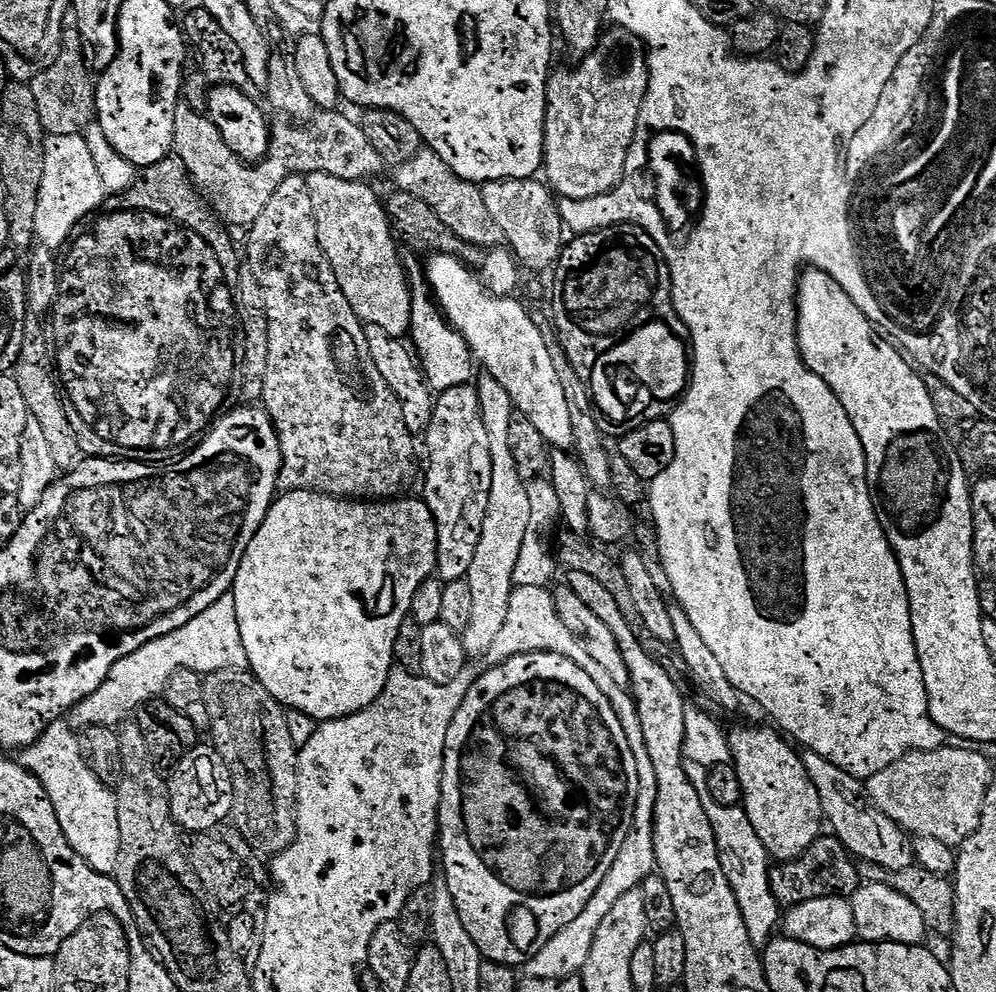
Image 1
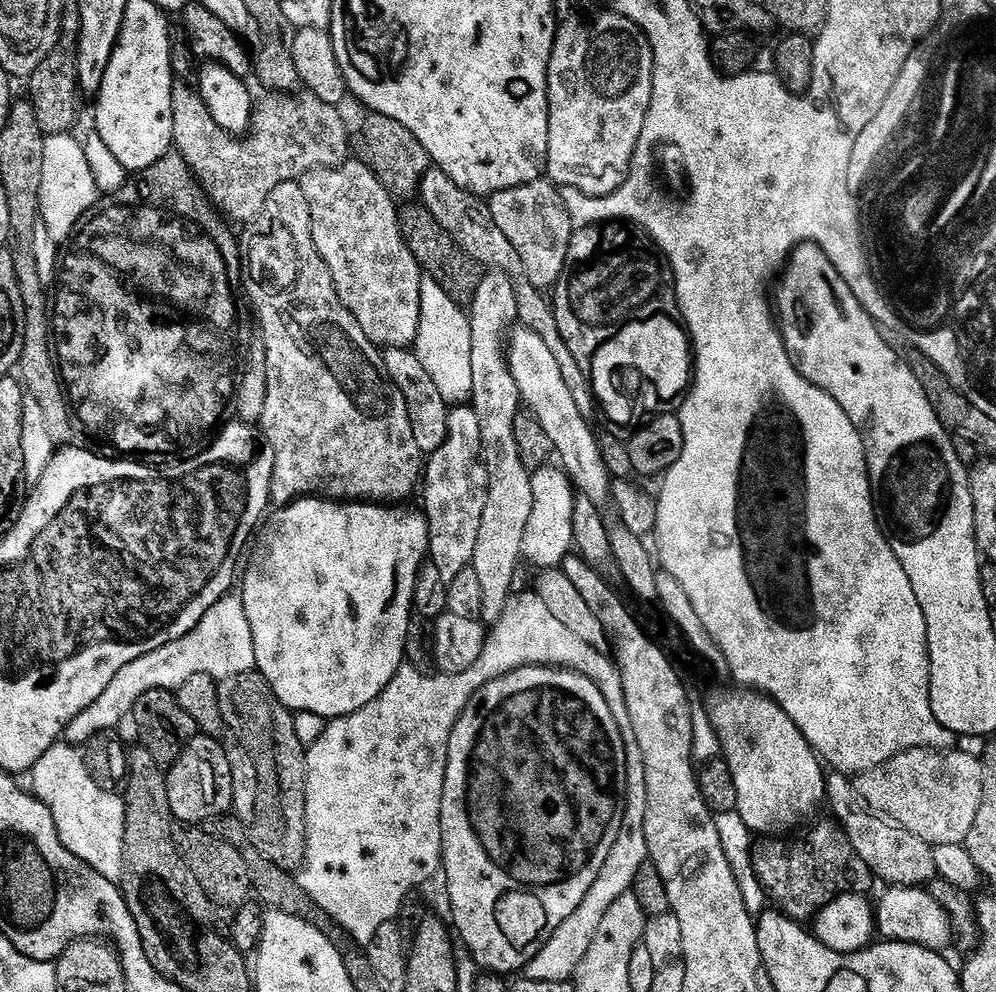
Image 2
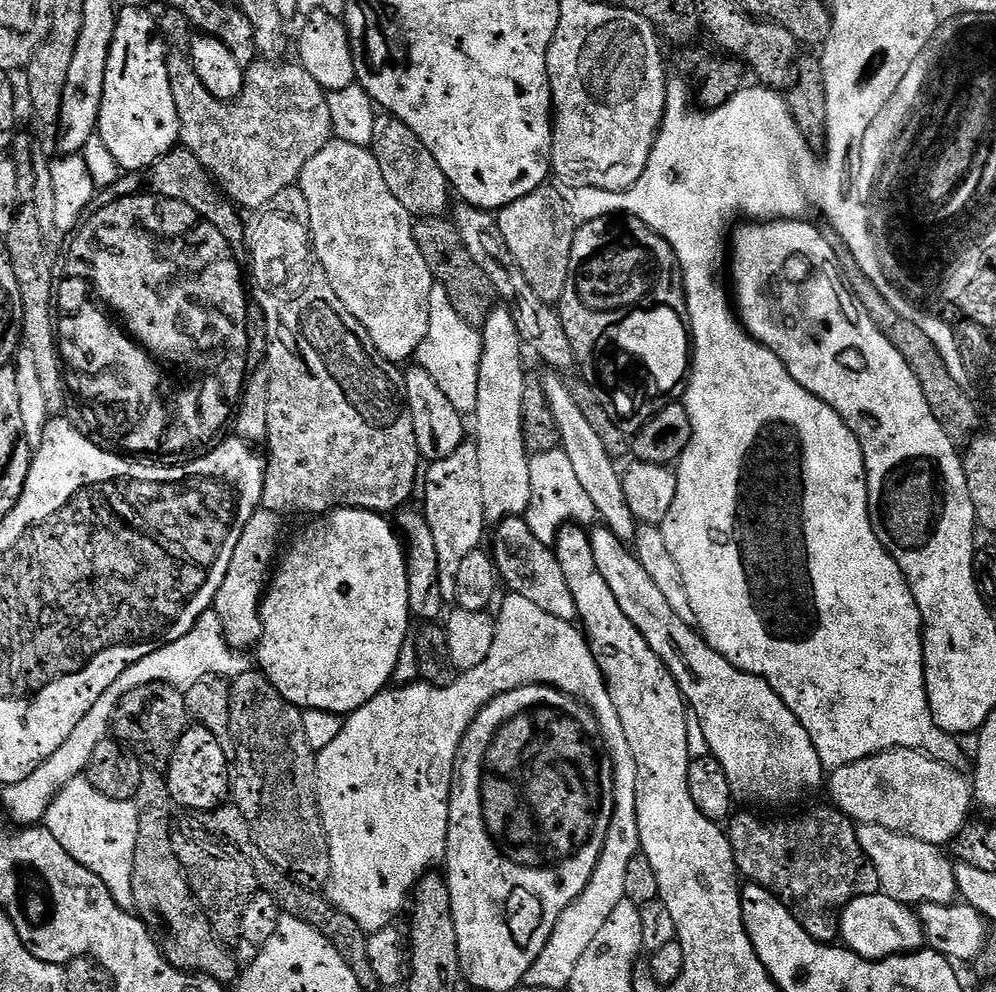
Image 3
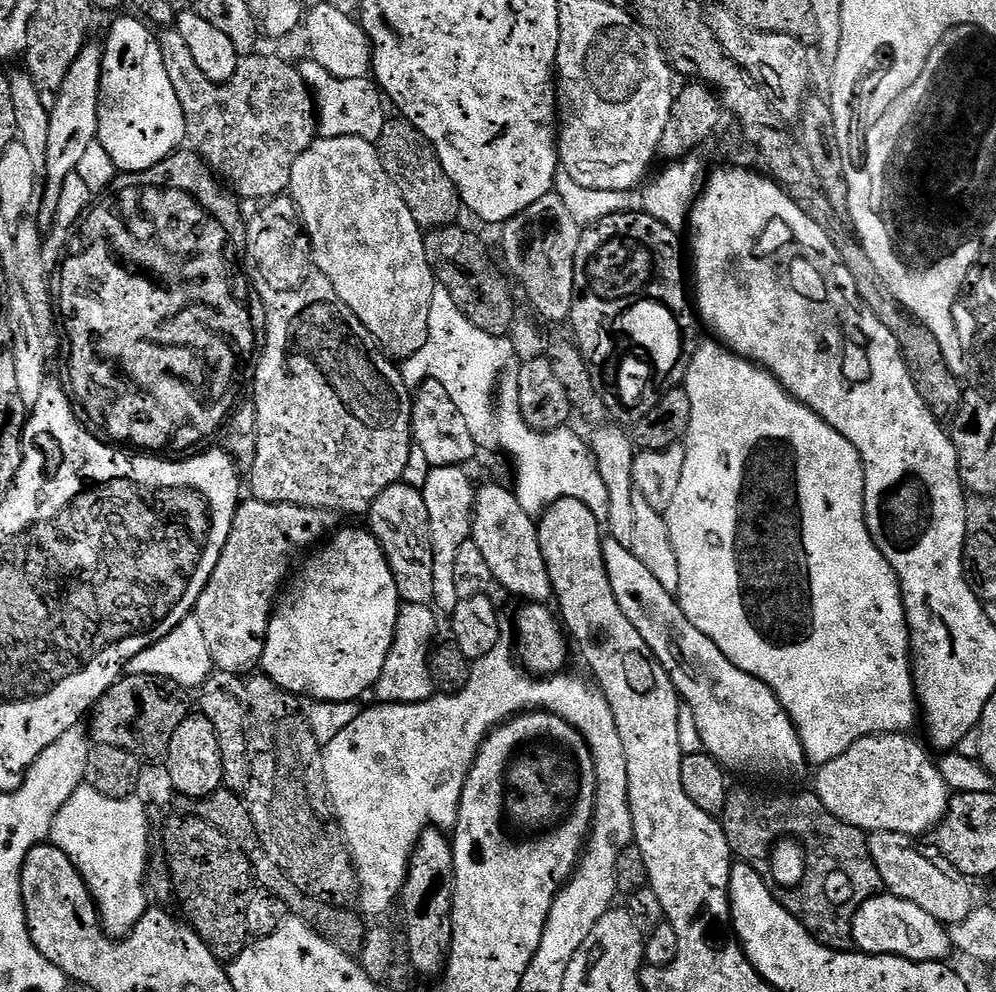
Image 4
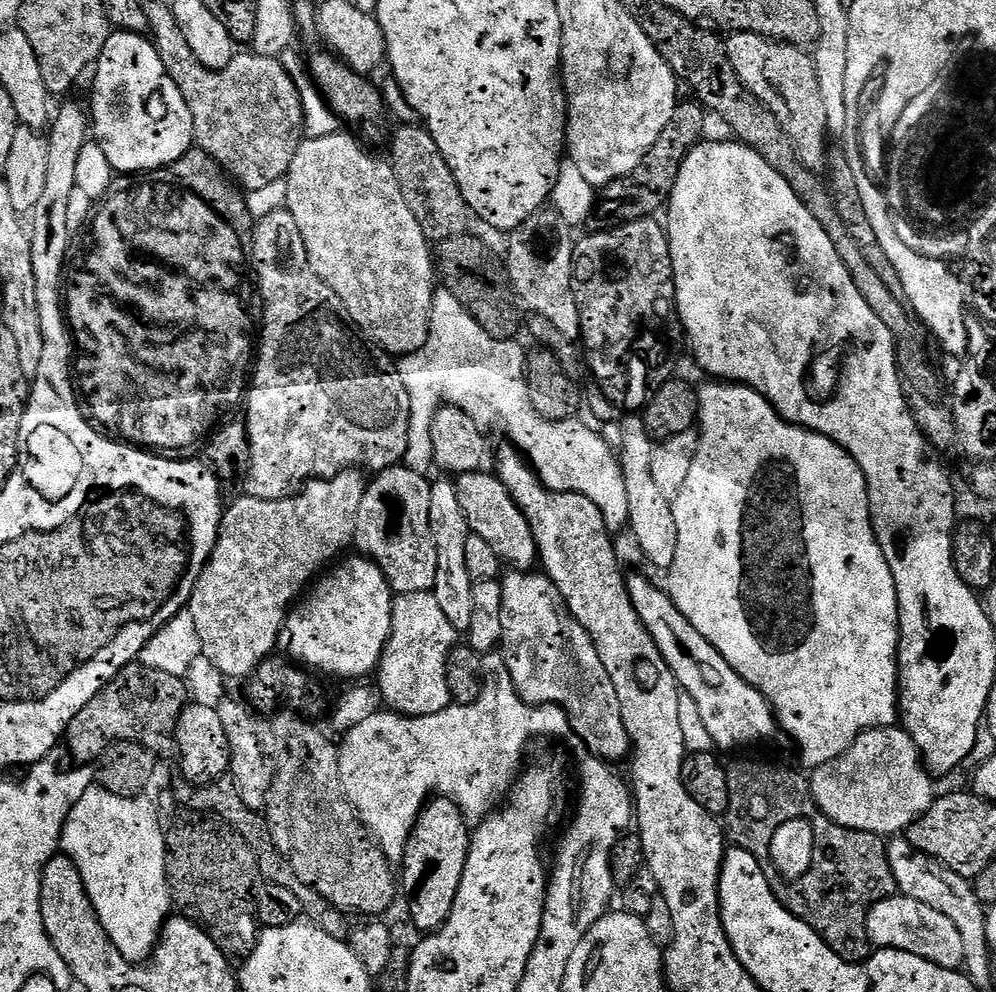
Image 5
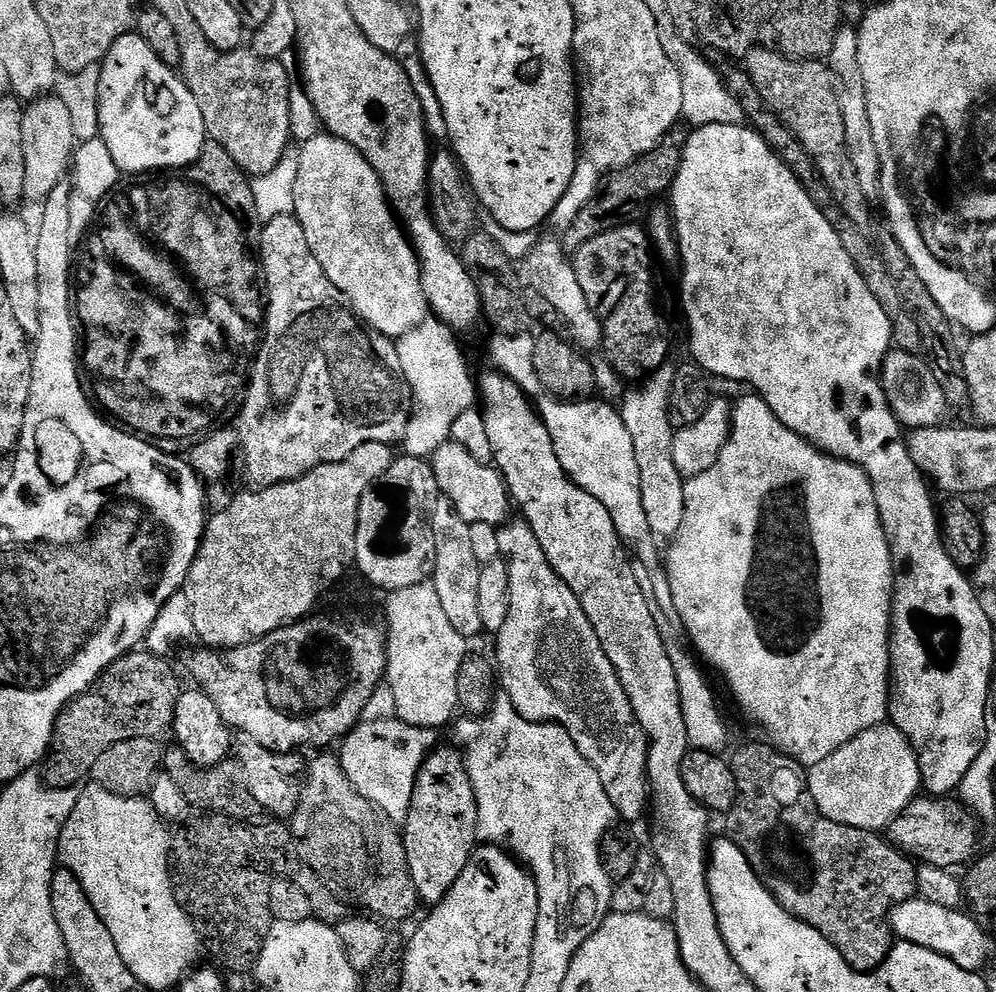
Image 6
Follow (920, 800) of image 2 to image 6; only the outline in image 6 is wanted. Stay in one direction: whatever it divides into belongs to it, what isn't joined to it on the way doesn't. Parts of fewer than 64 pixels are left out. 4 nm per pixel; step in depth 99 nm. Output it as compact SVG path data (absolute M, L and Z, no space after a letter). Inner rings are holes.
M885 722L874 726L870 730L862 730L862 734L858 734L854 738L850 738L850 742L846 742L846 746L838 746L838 750L834 750L834 754L830 754L830 758L824 758L807 771L808 793L814 798L815 805L818 806L819 812L828 820L838 822L842 826L854 826L860 828L864 832L879 833L881 830L887 829L890 822L894 822L894 818L898 818L898 814L902 814L902 810L906 810L906 806L910 806L910 802L917 799L922 792L922 781L920 779L920 767L918 766L918 758L915 750L910 746L910 742L906 738L906 734L902 734L902 730L898 730L891 722Z

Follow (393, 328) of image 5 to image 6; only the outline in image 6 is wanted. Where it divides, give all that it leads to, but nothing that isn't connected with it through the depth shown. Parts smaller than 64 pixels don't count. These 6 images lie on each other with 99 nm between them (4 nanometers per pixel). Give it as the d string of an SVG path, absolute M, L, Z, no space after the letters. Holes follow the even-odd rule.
M327 134L315 136L310 138L310 142L300 144L297 160L298 176L294 183L292 212L306 234L306 242L310 242L314 258L318 258L318 266L326 270L326 278L330 278L330 282L342 290L352 305L352 311L371 331L393 338L410 334L410 330L417 328L430 316L428 300L420 281L420 260L374 166L370 166L370 162L366 162L366 158L362 158L354 146Z

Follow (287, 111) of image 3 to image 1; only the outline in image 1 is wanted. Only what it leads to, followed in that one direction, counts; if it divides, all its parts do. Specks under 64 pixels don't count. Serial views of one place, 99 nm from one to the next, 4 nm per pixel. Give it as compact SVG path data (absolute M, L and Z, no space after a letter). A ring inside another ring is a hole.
M180 103L176 107L174 114L174 142L172 143L174 154L182 158L186 170L192 176L192 183L196 185L201 196L206 198L206 203L217 217L225 225L233 229L247 229L266 210L266 202L274 198L274 190L286 182L286 178L291 176L304 176L309 172L321 172L330 174L334 178L346 178L347 180L371 181L371 176L376 176L380 171L386 168L384 160L374 150L372 143L366 138L363 127L356 124L348 116L343 116L340 110L335 111L317 111L311 120L304 123L280 122L280 124L271 129L271 140L269 142L268 152L259 163L245 163L233 154L223 141L222 134L207 115L195 113L185 103Z

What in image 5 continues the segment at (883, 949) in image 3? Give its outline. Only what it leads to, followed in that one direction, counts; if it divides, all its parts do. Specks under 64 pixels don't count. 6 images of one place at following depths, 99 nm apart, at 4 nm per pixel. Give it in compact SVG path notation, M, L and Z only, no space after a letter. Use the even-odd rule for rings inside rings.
M887 896L874 905L868 912L868 937L877 949L893 948L906 954L918 954L918 958L926 958L943 968L959 969L964 963L958 926L954 926L946 914L938 914L938 910L930 910L930 906L922 906L922 902L914 902L909 896Z

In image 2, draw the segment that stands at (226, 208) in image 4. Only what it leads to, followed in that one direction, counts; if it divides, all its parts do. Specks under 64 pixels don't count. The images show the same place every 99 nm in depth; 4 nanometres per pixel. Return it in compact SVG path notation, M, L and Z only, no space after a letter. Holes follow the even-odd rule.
M170 150L162 158L158 158L158 162L154 162L154 166L150 166L146 170L135 173L141 181L144 196L156 201L156 203L168 204L169 207L176 208L176 211L184 212L184 215L191 216L193 220L200 221L204 228L211 233L209 239L214 243L220 244L220 248L230 256L231 269L236 274L242 268L242 248L236 245L236 236L231 232L229 221L218 211L215 204L209 200L204 188L197 180L196 175L190 170L190 166L181 157L180 153Z

